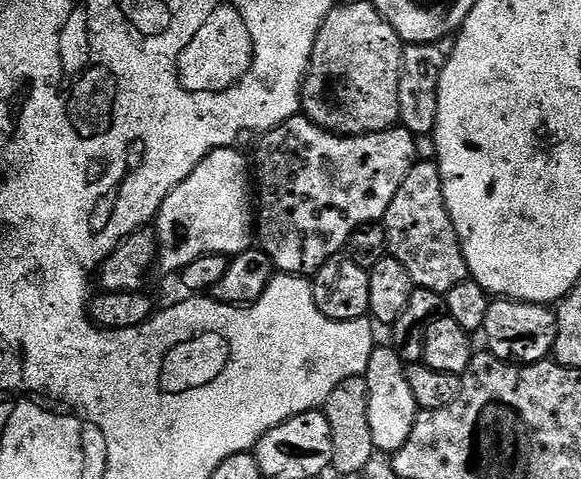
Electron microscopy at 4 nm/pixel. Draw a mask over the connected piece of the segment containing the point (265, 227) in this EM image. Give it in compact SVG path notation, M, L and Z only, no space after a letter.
M299 114L261 137L258 153L252 156L256 177L256 240L279 273L313 277L334 256L345 249L352 230L362 224L381 221L400 182L419 159L416 137L401 126L363 136L339 136L325 132Z

